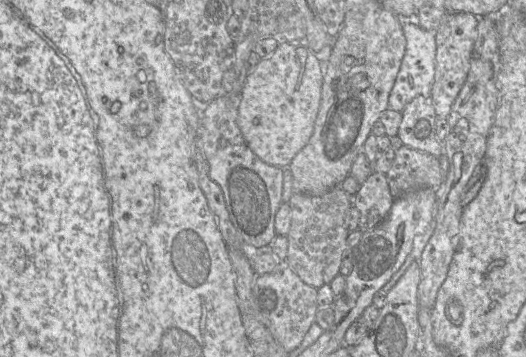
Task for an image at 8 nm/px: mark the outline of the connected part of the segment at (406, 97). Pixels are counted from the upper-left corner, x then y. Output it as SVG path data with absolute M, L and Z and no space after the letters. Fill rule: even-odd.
M404 20L403 33L406 38L406 51L388 99L388 109L399 112L402 112L416 96L430 96L437 50L435 31L424 29L416 22Z

